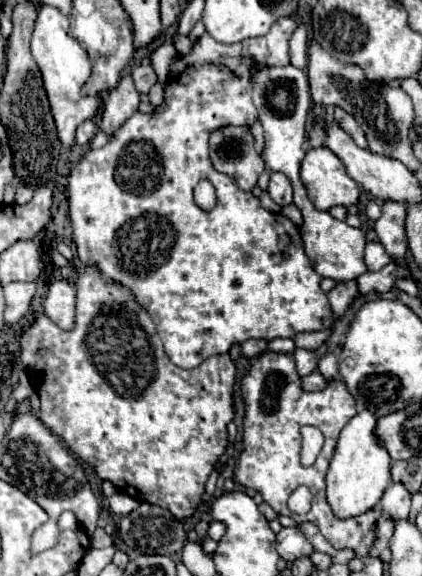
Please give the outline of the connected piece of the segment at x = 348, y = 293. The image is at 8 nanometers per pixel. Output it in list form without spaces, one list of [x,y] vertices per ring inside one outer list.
[[[348,281],[348,283],[338,283],[330,293],[328,293],[328,301],[332,305],[332,313],[334,319],[342,317],[344,311],[348,309],[350,301],[356,297],[358,289],[356,289],[356,281]]]

